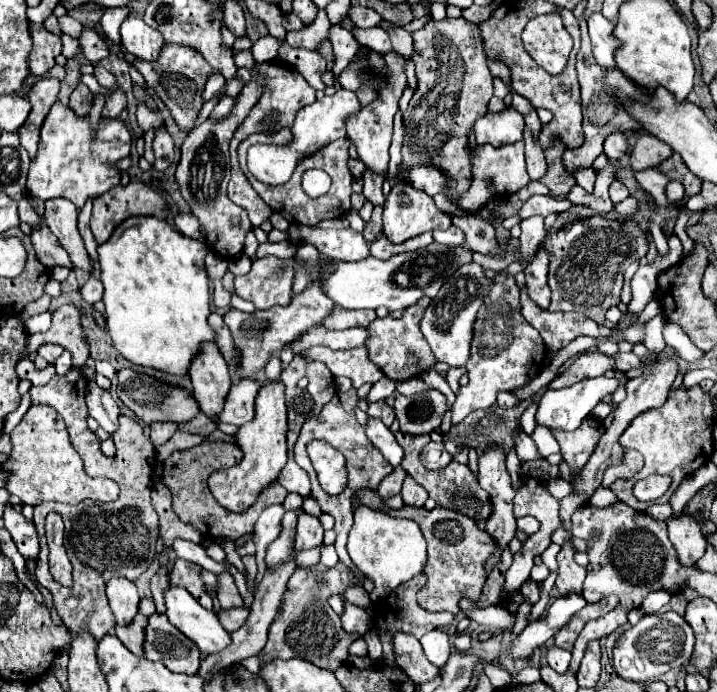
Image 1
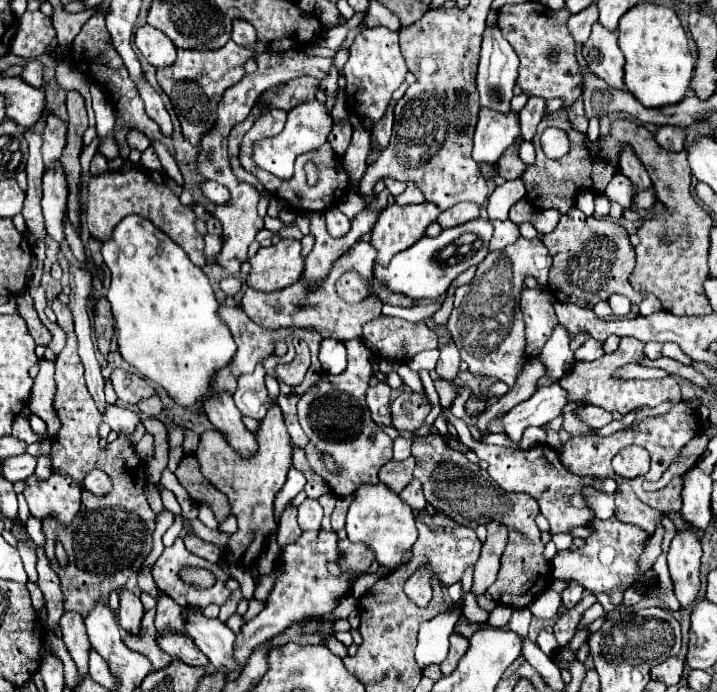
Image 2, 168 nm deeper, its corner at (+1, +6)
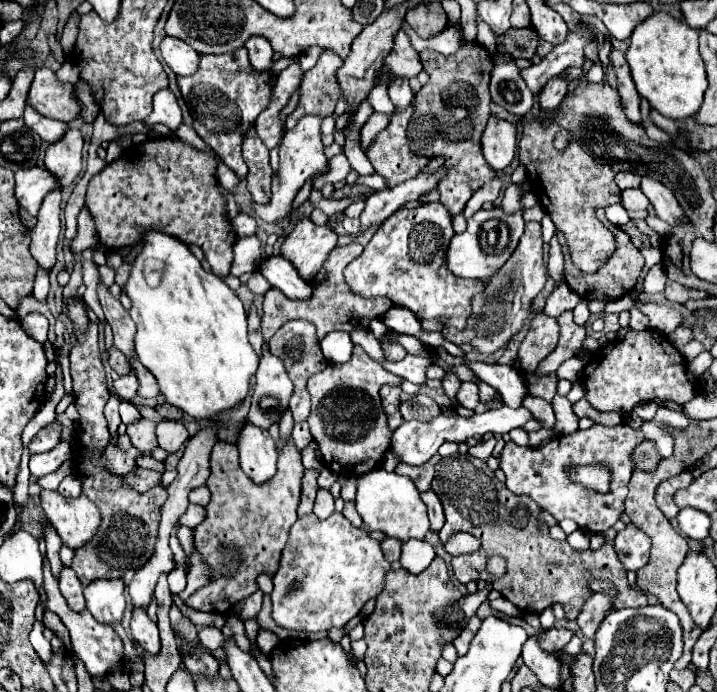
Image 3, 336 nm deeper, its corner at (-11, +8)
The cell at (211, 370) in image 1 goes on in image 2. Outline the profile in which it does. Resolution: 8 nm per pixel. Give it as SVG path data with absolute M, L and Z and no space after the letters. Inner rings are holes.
M218 394L216 398L206 400L206 416L242 458L248 458L256 452L256 436L244 426L242 414L234 406L232 394Z

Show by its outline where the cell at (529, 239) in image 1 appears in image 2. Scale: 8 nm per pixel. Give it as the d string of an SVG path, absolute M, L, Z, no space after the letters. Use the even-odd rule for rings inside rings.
M520 236L504 250L488 254L486 260L478 264L474 278L456 290L454 310L446 324L446 330L472 374L490 376L506 382L508 386L516 382L526 362L524 320L518 306L520 292L528 275L533 276L539 285L547 286L550 266L552 258L542 240L528 240Z

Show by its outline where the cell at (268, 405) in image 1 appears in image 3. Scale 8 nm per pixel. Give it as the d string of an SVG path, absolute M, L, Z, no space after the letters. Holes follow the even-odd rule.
M292 438L278 452L276 476L272 476L272 480L266 480L264 484L252 484L252 480L248 480L248 476L244 474L244 470L238 464L238 450L232 442L220 440L214 444L212 454L210 454L210 466L212 466L212 474L208 478L208 488L212 492L212 498L210 498L210 504L206 506L206 514L208 514L206 520L194 528L194 542L196 542L196 550L202 554L204 562L208 562L214 582L210 586L196 590L186 600L186 604L194 610L226 614L234 604L238 604L240 600L248 598L250 594L254 594L258 590L256 576L260 572L268 572L268 574L276 572L276 568L280 564L280 552L284 550L284 546L288 542L288 532L290 532L292 524L298 520L296 506L300 500L300 480L304 476L304 466L302 466L302 454L294 446Z

